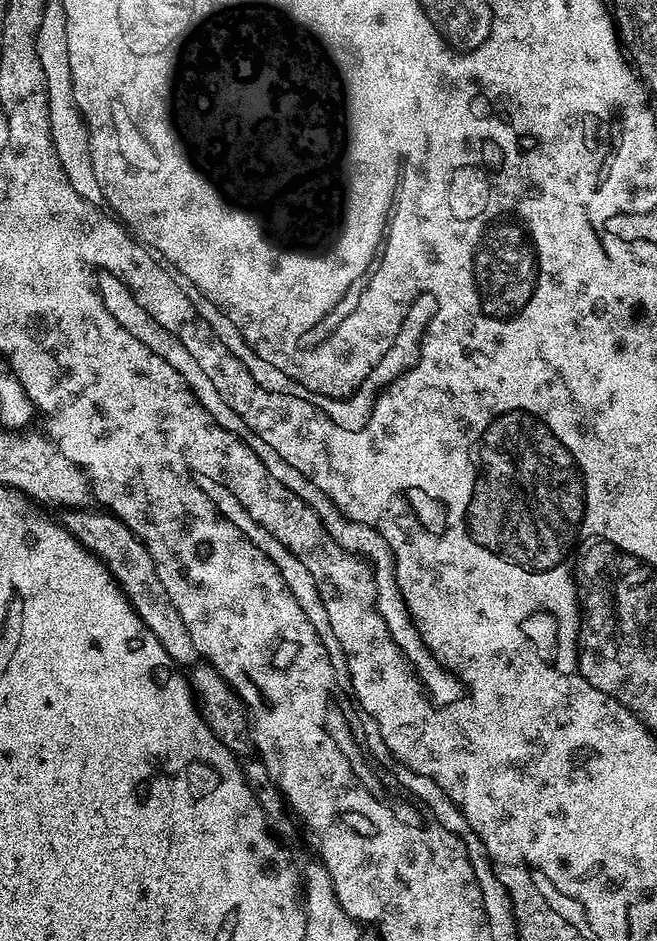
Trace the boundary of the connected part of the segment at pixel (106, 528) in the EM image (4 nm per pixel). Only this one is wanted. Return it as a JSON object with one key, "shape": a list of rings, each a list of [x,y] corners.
{"shape":[[[68,510],[63,513],[62,524],[73,538],[104,564],[117,587],[124,593],[133,610],[145,628],[158,638],[162,650],[171,658],[173,665],[188,666],[197,659],[196,648],[190,642],[190,630],[182,622],[182,616],[170,602],[162,582],[156,576],[156,566],[152,563],[146,546],[111,511],[88,512],[89,510]]]}

